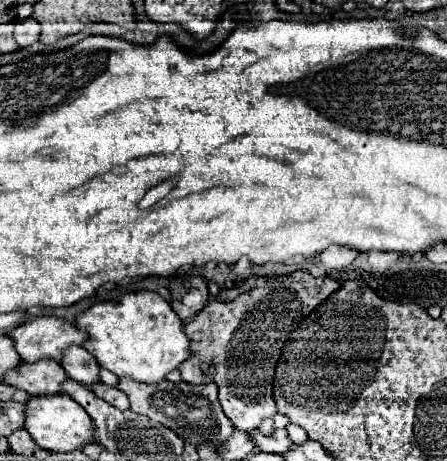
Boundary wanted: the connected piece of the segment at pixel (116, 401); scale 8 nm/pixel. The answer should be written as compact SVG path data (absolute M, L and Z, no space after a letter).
M102 381L92 383L90 389L94 391L96 397L108 401L110 405L114 405L114 407L118 407L118 409L122 409L122 411L130 409L130 405L128 405L128 397L124 397L124 393L120 393L120 389L116 389L116 387L108 387L108 385L104 385Z

